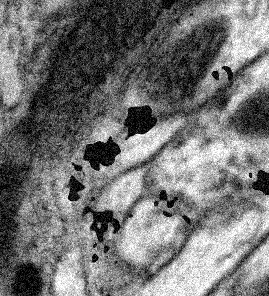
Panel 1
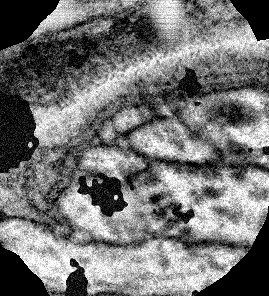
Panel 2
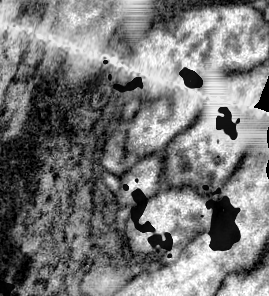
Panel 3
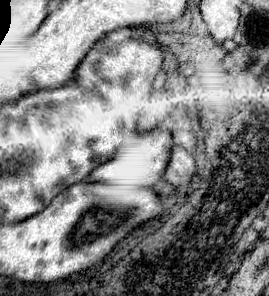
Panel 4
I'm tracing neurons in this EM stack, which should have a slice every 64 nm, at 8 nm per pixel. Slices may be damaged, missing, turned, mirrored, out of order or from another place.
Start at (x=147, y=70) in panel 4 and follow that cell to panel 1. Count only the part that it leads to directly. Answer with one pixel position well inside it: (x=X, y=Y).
(x=153, y=229)

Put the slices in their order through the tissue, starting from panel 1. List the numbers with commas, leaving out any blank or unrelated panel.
1, 4, 2, 3

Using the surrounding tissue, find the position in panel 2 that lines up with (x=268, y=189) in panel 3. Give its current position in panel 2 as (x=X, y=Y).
(x=199, y=271)

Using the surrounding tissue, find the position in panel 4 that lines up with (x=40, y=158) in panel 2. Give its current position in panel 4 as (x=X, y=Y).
(x=190, y=75)

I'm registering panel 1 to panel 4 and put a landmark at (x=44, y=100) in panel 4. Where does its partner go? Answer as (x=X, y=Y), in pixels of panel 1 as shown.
(x=233, y=181)

